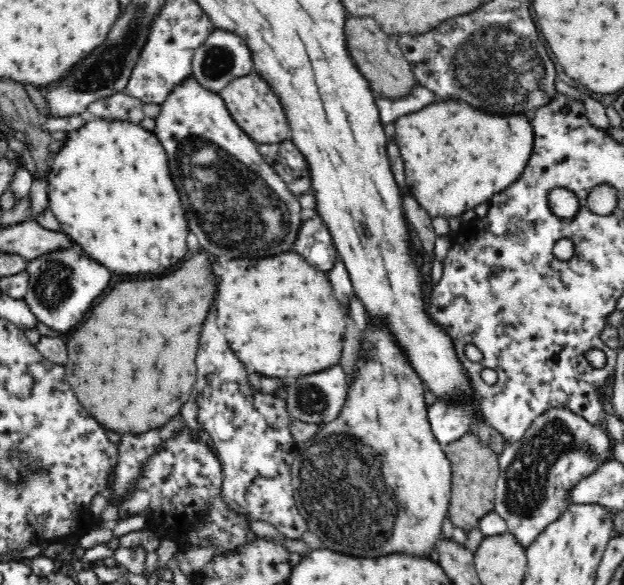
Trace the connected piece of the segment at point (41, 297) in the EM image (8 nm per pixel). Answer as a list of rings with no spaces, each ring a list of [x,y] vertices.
[[[77,249],[45,253],[35,260],[28,261],[26,271],[30,276],[30,284],[24,295],[24,302],[38,322],[43,322],[60,334],[81,322],[83,314],[91,310],[95,300],[105,294],[103,290],[107,290],[111,282],[111,270],[83,256]]]

